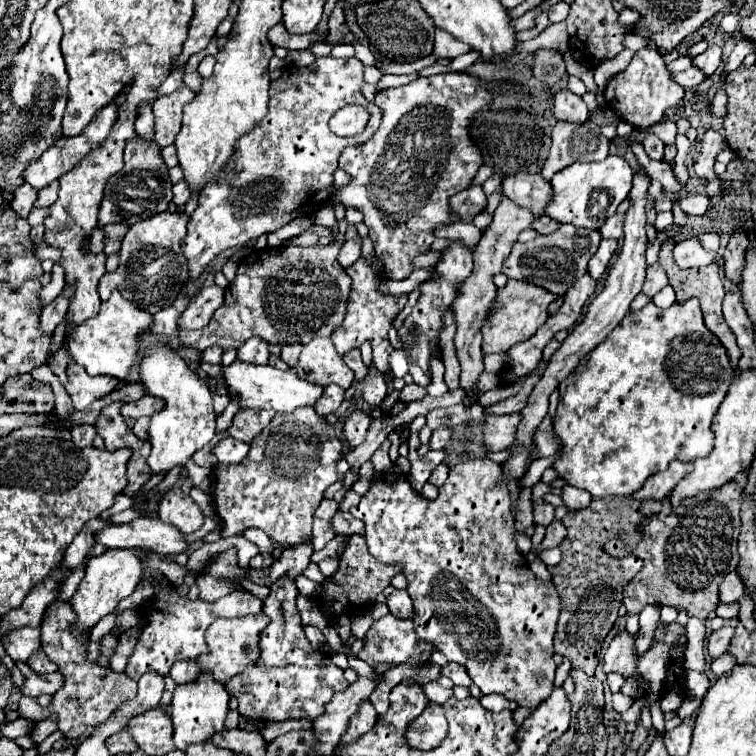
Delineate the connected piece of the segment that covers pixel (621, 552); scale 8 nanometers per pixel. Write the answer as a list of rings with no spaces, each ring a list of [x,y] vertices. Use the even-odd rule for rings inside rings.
[[[731,480],[727,486],[705,492],[703,496],[693,496],[681,500],[677,508],[671,506],[669,498],[663,500],[659,514],[643,520],[641,534],[643,540],[637,546],[627,546],[619,538],[611,538],[605,552],[615,558],[635,554],[643,560],[641,572],[625,586],[623,604],[627,616],[639,614],[647,604],[653,606],[673,606],[685,610],[689,616],[705,620],[719,604],[719,584],[729,574],[735,572],[737,536],[741,530],[741,494],[743,490]]]

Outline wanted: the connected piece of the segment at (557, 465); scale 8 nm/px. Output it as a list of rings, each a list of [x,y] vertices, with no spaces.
[[[691,298],[691,300],[683,302],[683,304],[675,302],[667,310],[657,308],[653,302],[649,302],[641,310],[631,310],[621,320],[621,324],[607,336],[607,340],[597,344],[587,354],[585,364],[579,364],[579,368],[575,368],[575,372],[571,372],[571,376],[567,376],[567,380],[563,380],[559,384],[561,404],[557,406],[557,414],[553,418],[553,434],[559,440],[561,456],[553,462],[551,468],[557,472],[559,478],[565,480],[565,484],[581,488],[581,490],[587,490],[591,496],[629,496],[629,494],[637,492],[651,474],[665,470],[673,460],[691,462],[691,460],[697,460],[697,458],[707,456],[711,452],[711,448],[713,448],[713,432],[711,432],[709,426],[711,426],[711,420],[713,420],[719,404],[723,402],[723,398],[727,394],[727,388],[729,388],[733,378],[735,378],[735,370],[729,364],[727,350],[721,346],[717,336],[711,334],[707,330],[707,326],[703,324],[703,314],[701,314],[697,298]]]

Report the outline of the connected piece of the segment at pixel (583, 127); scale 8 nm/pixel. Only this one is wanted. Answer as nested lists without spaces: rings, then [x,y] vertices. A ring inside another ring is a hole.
[[[591,120],[585,124],[557,122],[551,140],[551,150],[541,170],[541,176],[547,182],[555,172],[567,168],[569,164],[605,160],[609,154],[609,140],[601,134],[601,126]]]

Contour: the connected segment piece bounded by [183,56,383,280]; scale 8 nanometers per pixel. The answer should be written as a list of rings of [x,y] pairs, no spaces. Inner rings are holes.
[[[325,56],[305,68],[283,68],[281,78],[271,82],[267,116],[237,140],[227,168],[199,194],[199,206],[187,224],[183,252],[191,268],[191,280],[197,280],[219,252],[243,248],[247,240],[275,232],[303,212],[327,202],[327,188],[333,184],[333,172],[343,148],[365,144],[381,124],[383,114],[363,98],[361,84],[363,64],[357,58]],[[347,104],[361,104],[371,118],[361,134],[337,138],[327,122],[333,112]]]

